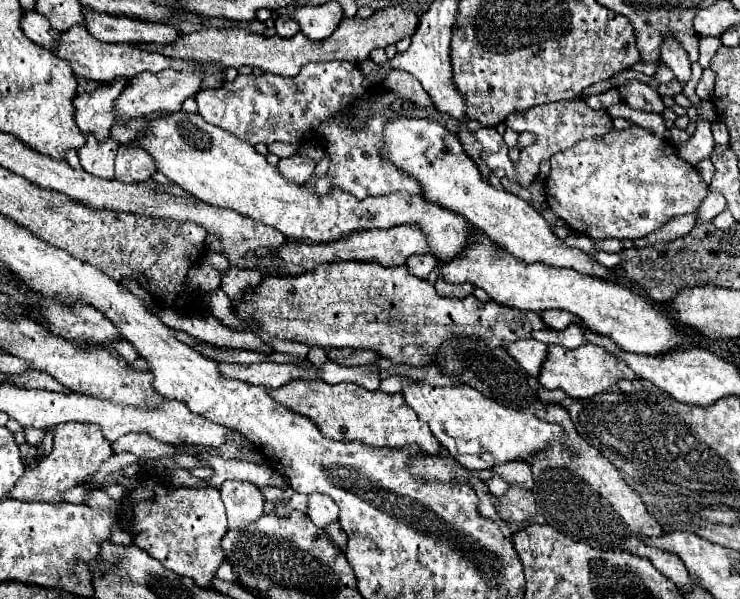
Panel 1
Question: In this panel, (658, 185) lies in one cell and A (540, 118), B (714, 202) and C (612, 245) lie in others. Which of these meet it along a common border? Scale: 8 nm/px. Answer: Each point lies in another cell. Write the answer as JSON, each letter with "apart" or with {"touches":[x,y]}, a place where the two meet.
{"A":{"touches":[581,139]},"B":{"touches":[702,201]},"C":{"touches":[608,238]}}

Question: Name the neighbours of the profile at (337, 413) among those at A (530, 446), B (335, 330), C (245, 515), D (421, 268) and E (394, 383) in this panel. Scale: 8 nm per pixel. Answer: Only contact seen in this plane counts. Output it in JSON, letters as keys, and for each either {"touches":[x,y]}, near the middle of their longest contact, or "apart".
{"A":{"touches":[421,419]},"B":"apart","C":"apart","D":"apart","E":{"touches":[389,393]}}

